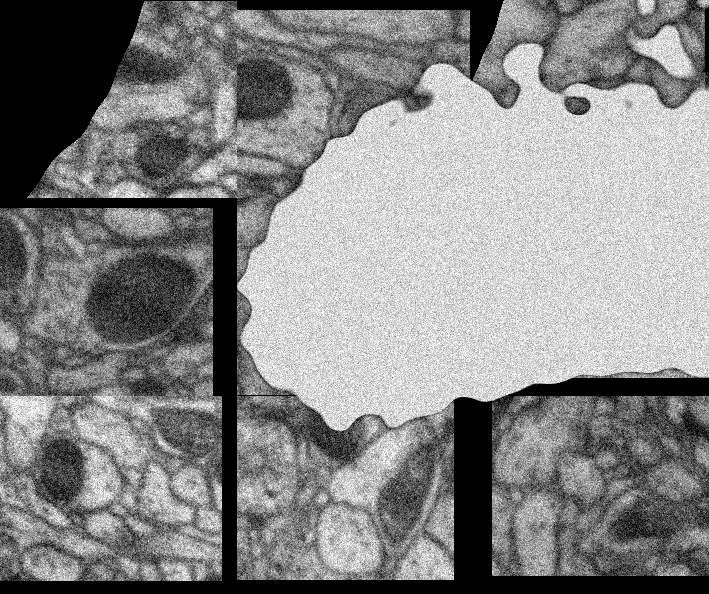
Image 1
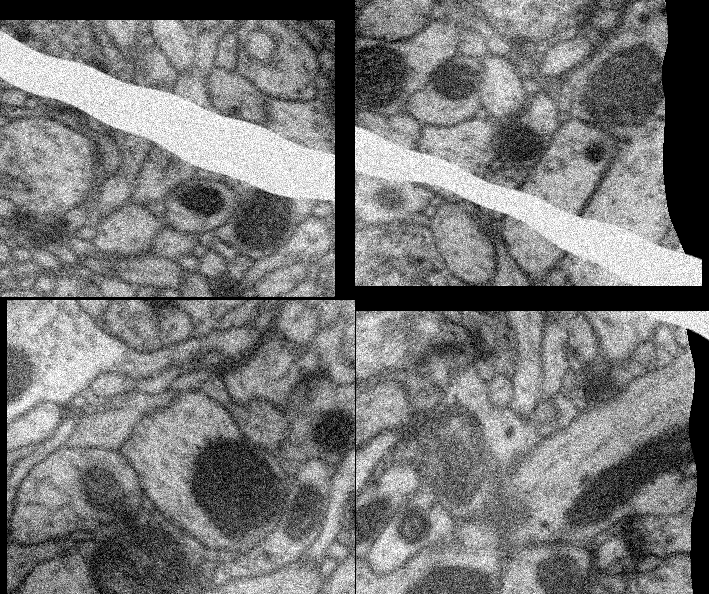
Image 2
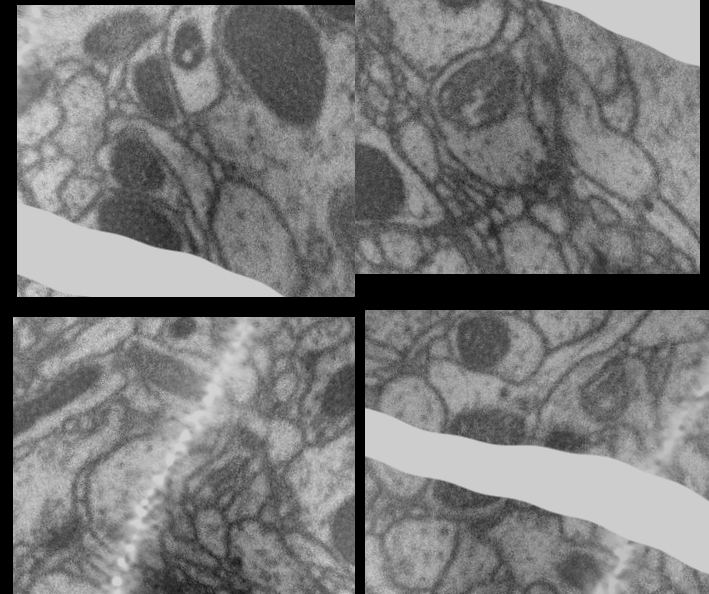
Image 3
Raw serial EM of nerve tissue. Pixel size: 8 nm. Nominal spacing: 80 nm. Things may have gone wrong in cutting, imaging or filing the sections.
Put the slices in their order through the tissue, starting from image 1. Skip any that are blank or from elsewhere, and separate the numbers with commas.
1, 3, 2

